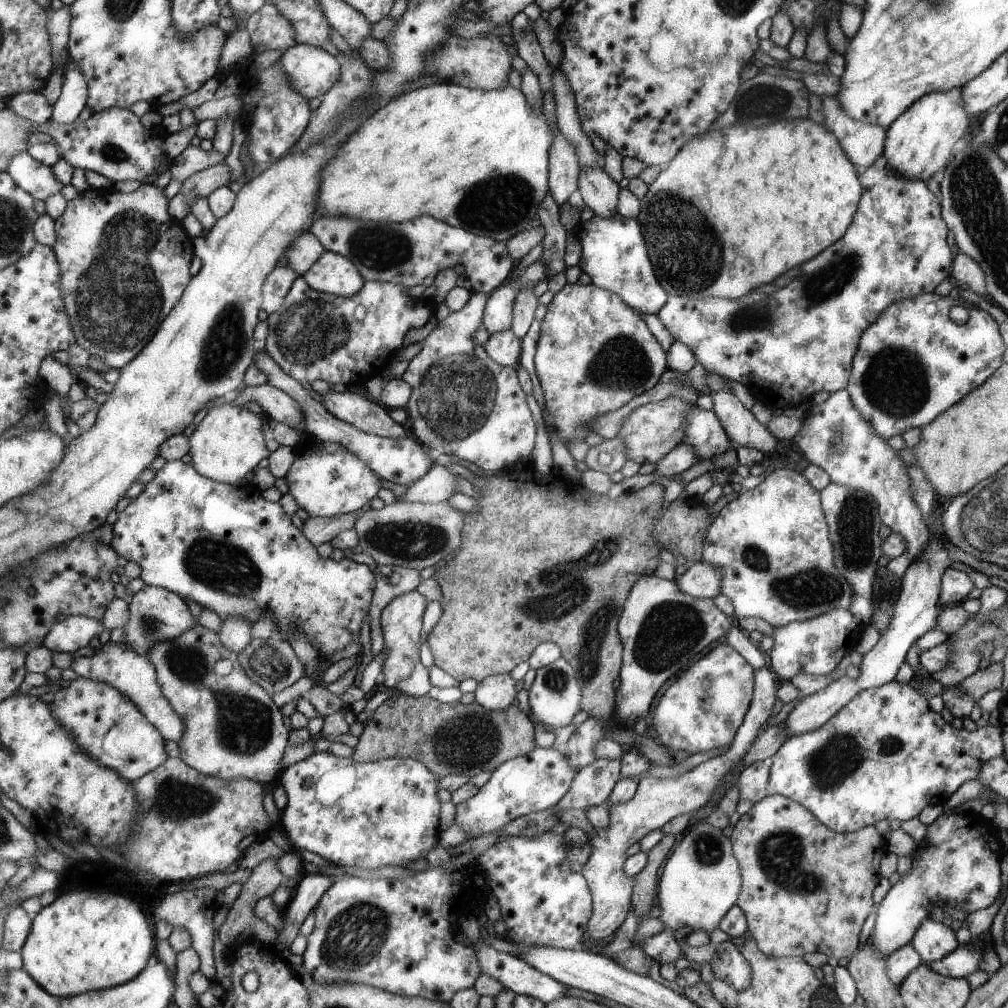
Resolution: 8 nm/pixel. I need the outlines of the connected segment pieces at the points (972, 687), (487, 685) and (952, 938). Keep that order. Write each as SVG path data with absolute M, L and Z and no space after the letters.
M991 663L984 670L978 669L959 684L960 692L964 692L978 702L986 692L1000 689L1003 683L1003 663Z
M510 673L493 674L479 681L475 690L475 701L487 709L505 709L516 698L516 681Z
M933 919L926 920L917 930L916 936L910 942L924 963L940 961L947 954L957 949L956 932L951 927Z

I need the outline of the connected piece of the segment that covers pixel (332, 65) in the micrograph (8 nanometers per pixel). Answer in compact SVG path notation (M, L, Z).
M298 43L277 60L288 75L290 86L309 101L326 94L341 76L341 63L336 56L320 47Z

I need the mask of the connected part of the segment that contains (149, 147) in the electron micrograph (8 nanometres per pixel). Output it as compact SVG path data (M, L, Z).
M114 107L113 109L103 110L100 113L94 112L89 119L80 124L59 123L52 118L42 125L33 124L33 133L37 132L46 133L54 138L64 150L65 157L76 168L94 170L94 172L109 178L113 184L124 182L124 180L138 180L138 182L146 183L147 178L151 174L158 173L160 176L172 164L167 162L165 155L161 151L166 134L162 133L160 129L146 129L146 122L142 122L142 118L138 118L138 114L134 114L130 109Z

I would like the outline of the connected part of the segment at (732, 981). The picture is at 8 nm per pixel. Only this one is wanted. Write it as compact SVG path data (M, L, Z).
M732 941L719 944L717 956L710 965L717 979L726 981L738 991L744 990L750 984L753 974L750 963Z

